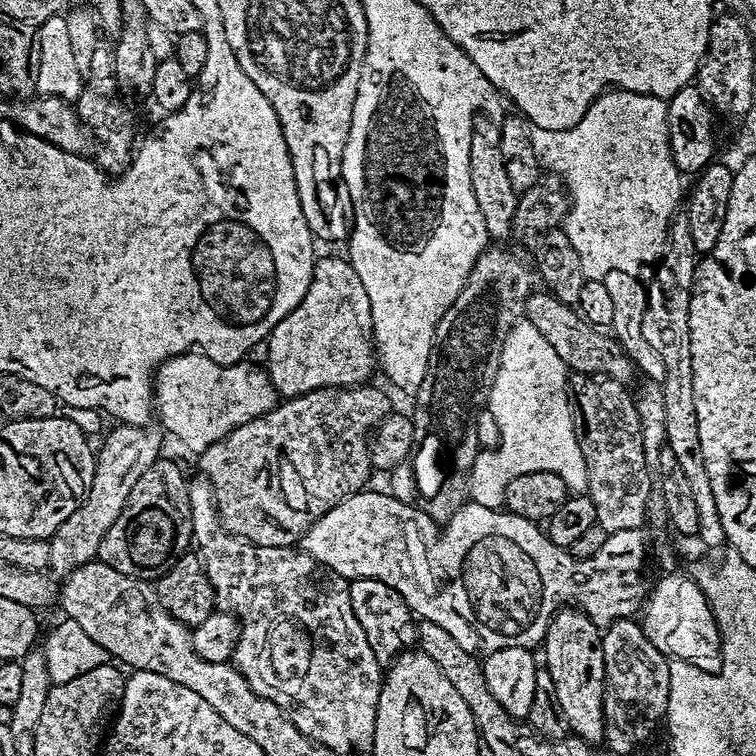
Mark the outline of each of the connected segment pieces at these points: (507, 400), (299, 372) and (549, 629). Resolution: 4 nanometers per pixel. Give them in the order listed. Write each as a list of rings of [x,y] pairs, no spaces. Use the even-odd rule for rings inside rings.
[[[516,322],[499,345],[495,364],[496,377],[492,380],[492,389],[486,392],[486,412],[497,424],[499,443],[479,451],[480,457],[466,478],[470,500],[486,508],[499,509],[504,487],[511,479],[530,473],[556,474],[569,493],[583,493],[588,486],[586,466],[580,453],[577,429],[572,429],[574,412],[570,407],[566,376],[564,380],[566,369],[558,354],[554,354],[554,346],[550,346],[534,326]]]
[[[324,256],[315,261],[312,266],[312,277],[310,278],[310,286],[306,290],[306,294],[302,298],[302,302],[298,302],[298,306],[294,306],[294,310],[290,310],[286,314],[286,318],[282,318],[282,322],[278,322],[278,326],[272,328],[272,333],[266,337],[266,349],[268,348],[268,366],[266,373],[268,380],[272,383],[273,390],[281,397],[291,398],[293,396],[304,396],[308,392],[314,392],[319,388],[351,388],[360,386],[365,383],[364,380],[371,374],[372,368],[374,372],[374,345],[370,339],[370,321],[368,318],[368,299],[366,292],[362,290],[362,282],[358,282],[358,274],[354,274],[351,263],[347,259],[339,260],[336,256]]]
[[[561,608],[547,621],[542,647],[547,687],[561,721],[580,736],[599,737],[602,732],[602,665],[598,640],[592,633],[592,626],[584,614]]]

